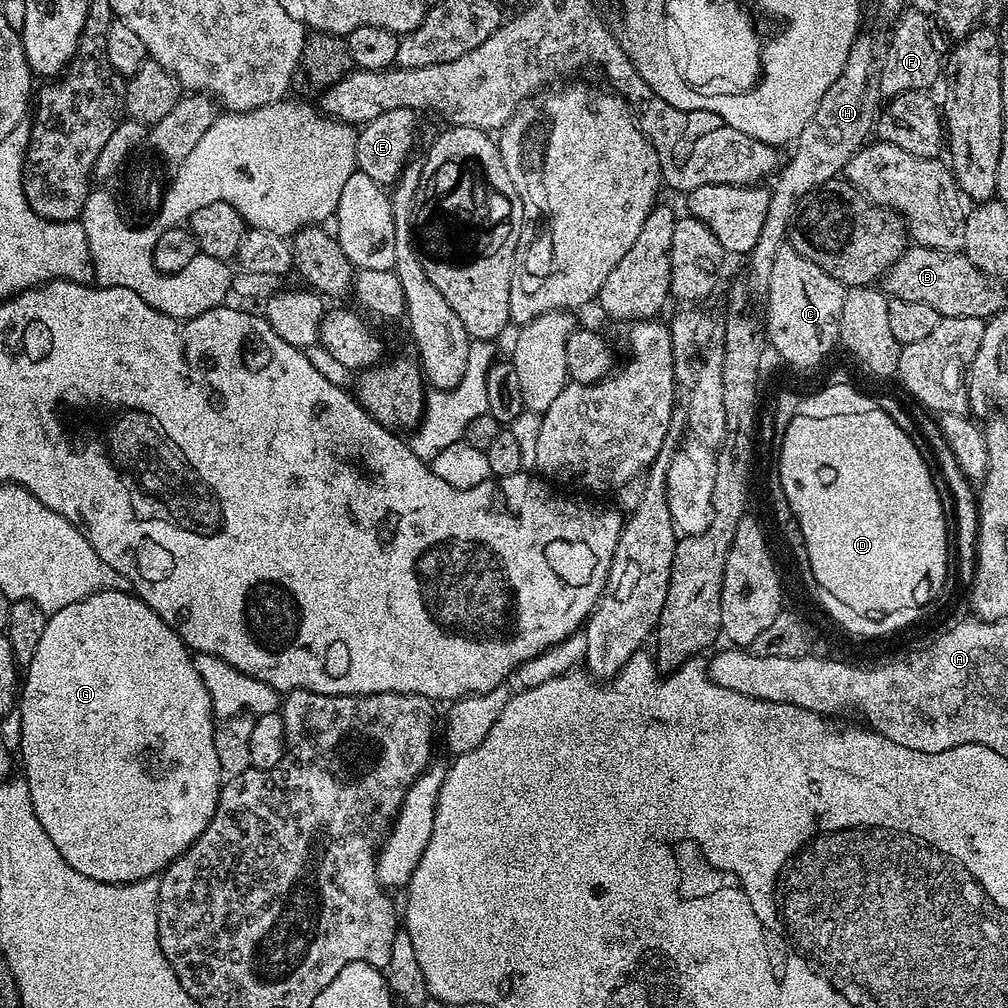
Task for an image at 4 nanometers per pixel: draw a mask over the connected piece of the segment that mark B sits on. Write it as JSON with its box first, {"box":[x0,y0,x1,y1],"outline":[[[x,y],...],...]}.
{"box":[882,247,1006,321],"outline":[[[905,247],[882,277],[882,288],[889,297],[934,306],[940,317],[978,318],[987,321],[1006,307],[1004,292],[991,276],[982,274],[960,252],[943,252],[937,248]]]}

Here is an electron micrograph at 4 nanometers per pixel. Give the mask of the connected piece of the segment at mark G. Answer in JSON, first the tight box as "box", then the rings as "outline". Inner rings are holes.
{"box":[18,590,222,884],"outline":[[[105,590],[105,592],[95,592],[78,602],[70,602],[70,606],[62,606],[62,610],[53,612],[47,617],[46,628],[42,633],[42,638],[39,639],[33,660],[29,662],[22,676],[22,691],[18,696],[18,716],[19,712],[20,756],[24,759],[22,776],[23,779],[28,781],[28,793],[32,799],[34,814],[38,818],[38,822],[42,822],[42,830],[46,830],[46,834],[50,834],[50,842],[54,842],[54,846],[58,846],[58,854],[62,854],[62,858],[66,858],[66,862],[70,862],[70,866],[74,866],[74,870],[78,870],[78,874],[86,874],[86,878],[94,878],[103,884],[133,884],[139,880],[153,879],[157,874],[163,873],[168,865],[174,863],[199,838],[202,830],[206,830],[210,818],[214,818],[222,787],[222,773],[218,766],[218,754],[214,750],[216,724],[212,715],[210,694],[206,690],[206,682],[202,682],[202,674],[198,674],[193,653],[184,645],[182,638],[178,638],[176,631],[170,626],[166,626],[166,622],[162,622],[162,618],[158,618],[158,614],[154,614],[154,610],[150,610],[150,606],[146,606],[146,602],[131,591],[115,592],[114,590]]]}

